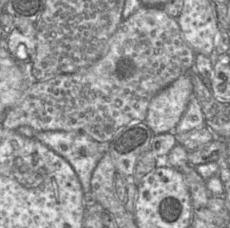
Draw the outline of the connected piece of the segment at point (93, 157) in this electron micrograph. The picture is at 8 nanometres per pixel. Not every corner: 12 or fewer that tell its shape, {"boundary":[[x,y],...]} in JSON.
{"boundary":[[21,126],[18,133],[35,138],[67,160],[84,193],[92,173],[108,152],[79,131],[39,131]]}

